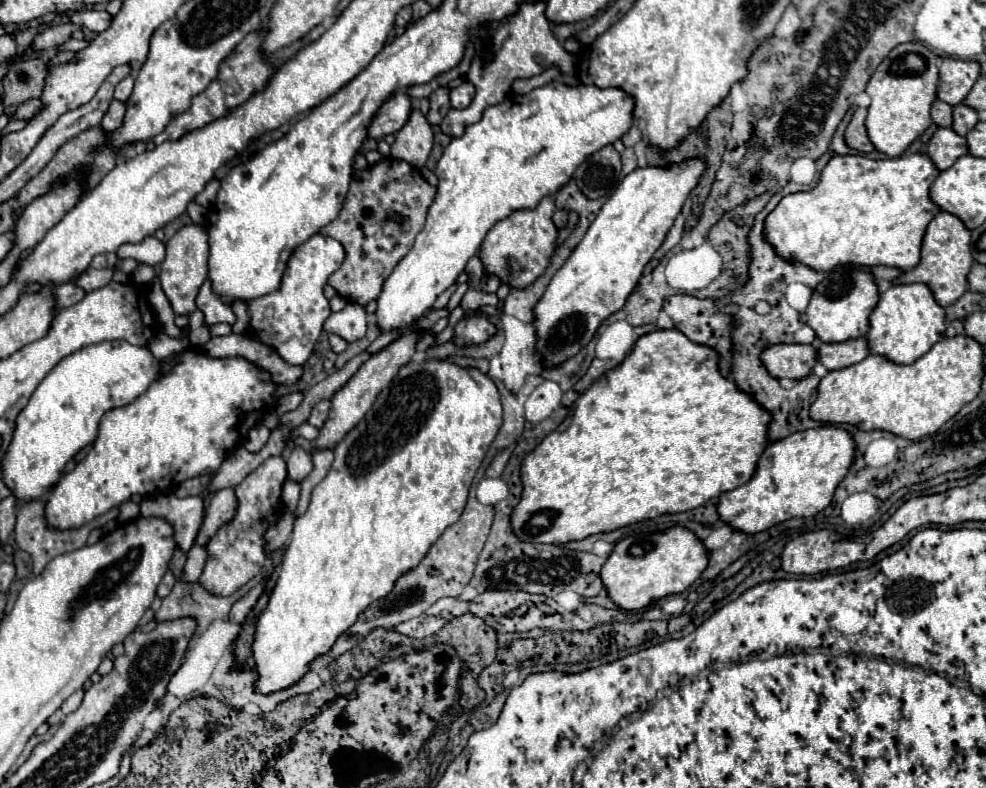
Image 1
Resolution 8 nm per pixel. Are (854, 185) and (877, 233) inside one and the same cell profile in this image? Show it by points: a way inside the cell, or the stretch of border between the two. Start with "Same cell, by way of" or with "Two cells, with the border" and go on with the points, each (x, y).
Same cell, by way of (851, 195), (882, 228)

